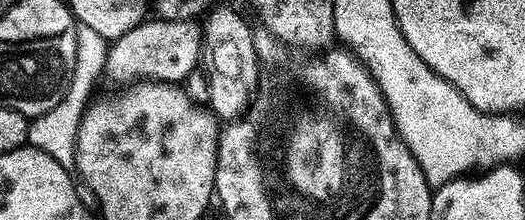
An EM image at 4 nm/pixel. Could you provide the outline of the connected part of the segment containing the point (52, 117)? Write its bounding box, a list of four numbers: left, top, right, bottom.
[26,26,108,172]

